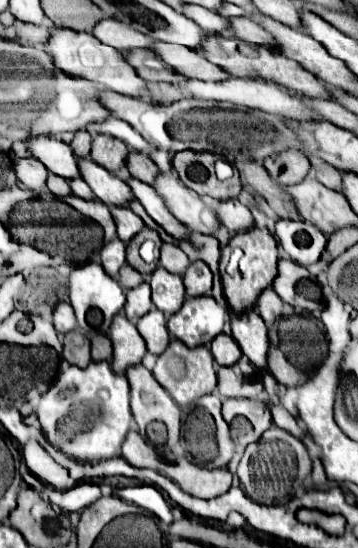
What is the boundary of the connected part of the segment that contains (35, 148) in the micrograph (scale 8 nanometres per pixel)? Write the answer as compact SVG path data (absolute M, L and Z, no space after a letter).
M42 136L42 138L28 138L24 142L24 146L50 172L54 172L54 174L58 174L62 178L78 176L76 156L74 156L72 148L66 142L54 140L50 136Z

